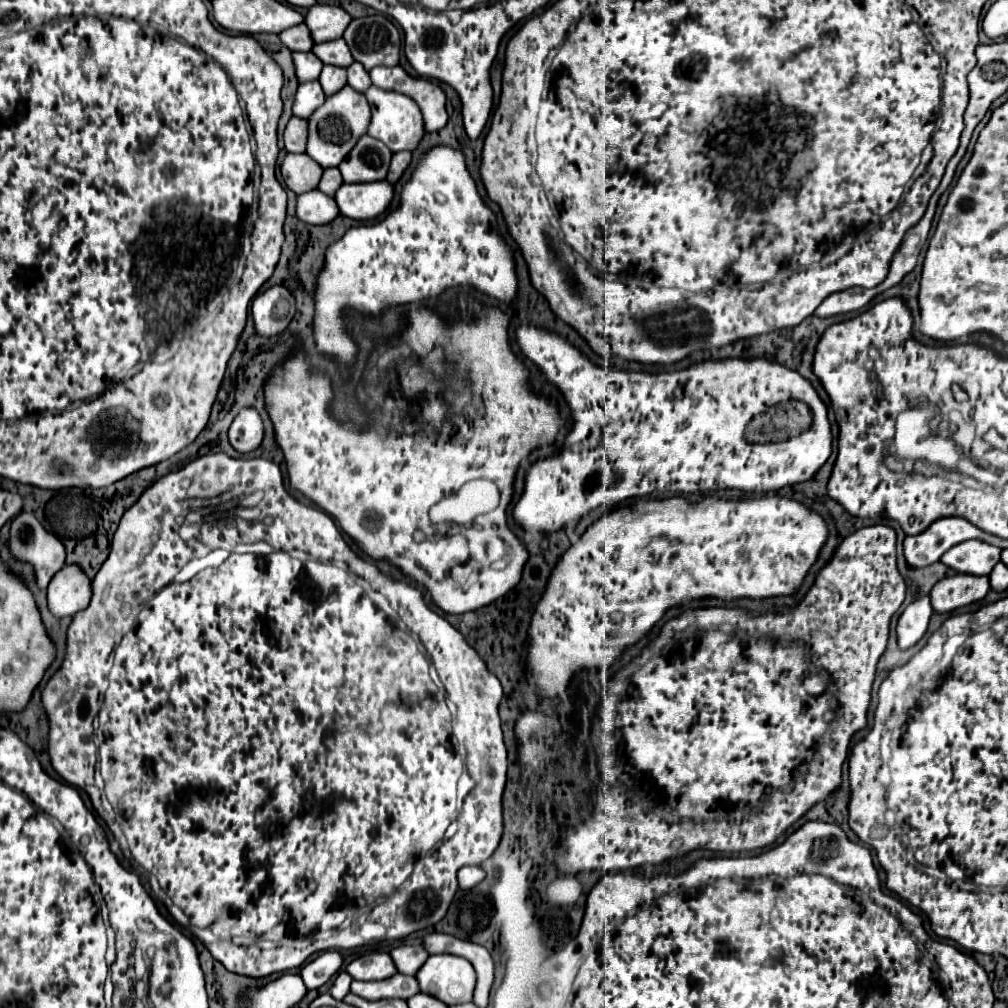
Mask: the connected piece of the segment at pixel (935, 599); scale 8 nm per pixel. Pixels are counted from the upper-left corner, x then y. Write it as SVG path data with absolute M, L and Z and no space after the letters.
M955 574L939 580L929 596L935 612L951 612L975 600L981 600L987 592L989 592L987 576Z

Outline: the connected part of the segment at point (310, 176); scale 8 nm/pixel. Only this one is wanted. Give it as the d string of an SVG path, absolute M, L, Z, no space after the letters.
M287 154L281 164L281 176L287 188L295 194L303 194L315 190L321 180L323 168L313 162L307 154Z

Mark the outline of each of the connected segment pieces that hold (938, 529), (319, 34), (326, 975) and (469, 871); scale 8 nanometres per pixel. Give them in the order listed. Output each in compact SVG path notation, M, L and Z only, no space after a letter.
M961 516L939 518L925 532L905 538L905 558L915 568L929 566L955 544L971 540L971 528L977 526Z
M315 4L309 8L305 16L305 24L309 26L311 36L317 44L341 38L349 22L351 22L351 16L339 6Z
M327 950L301 970L301 978L309 990L321 988L325 982L333 978L333 974L339 972L341 964L343 964L341 954L337 950Z
M465 866L459 870L459 888L471 890L485 878L485 872L479 866Z

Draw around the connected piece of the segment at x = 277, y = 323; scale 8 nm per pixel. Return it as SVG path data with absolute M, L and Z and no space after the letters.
M271 286L253 300L253 322L257 334L281 334L295 316L295 298L285 286Z

